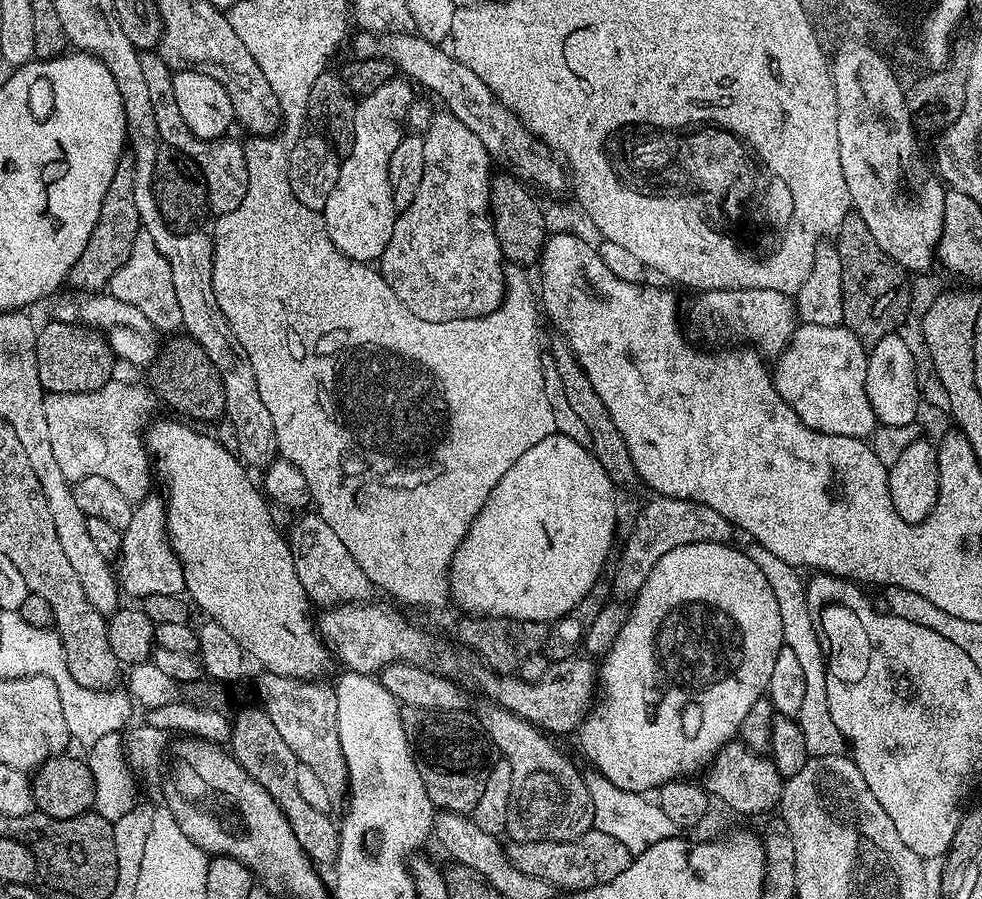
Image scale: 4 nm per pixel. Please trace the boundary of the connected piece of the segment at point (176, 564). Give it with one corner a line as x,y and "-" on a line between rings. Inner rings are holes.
149,494
133,507
130,526
123,529
123,544
118,555
118,583
125,593
137,598
150,594
180,596
185,591
184,567
174,554
168,538
166,504
155,494

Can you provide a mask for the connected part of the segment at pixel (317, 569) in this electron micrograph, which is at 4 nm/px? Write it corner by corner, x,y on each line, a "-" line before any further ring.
318,514
304,516
287,533
288,545
292,548
294,570
298,570
298,582
306,590
309,601
316,606
335,606
364,602
373,595
370,578
366,578
362,566
354,562
354,554
342,546
342,538
330,530
330,526

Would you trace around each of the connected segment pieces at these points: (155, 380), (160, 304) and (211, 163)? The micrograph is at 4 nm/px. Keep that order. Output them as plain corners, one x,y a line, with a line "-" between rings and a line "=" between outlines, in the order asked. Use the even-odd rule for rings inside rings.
176,334
161,347
157,357
147,369
151,391
164,400
181,417
189,421
216,420
225,415
226,394
224,383
206,350
187,334
=
146,234
137,236
130,250
130,258
114,274
110,294
146,314
161,334
176,334
182,328
182,306
178,306
178,294
174,294
174,282
166,258
156,248
154,238
=
152,50
140,52
142,62
142,75
146,78
146,86
150,90
150,106
156,123
156,135
167,147
176,149
177,152
193,160
195,167
204,175
206,190
208,191
207,211
213,217
224,216
234,210
246,195
248,185
248,171
244,157
243,143
238,139
228,140
203,140
184,127
182,114
178,114
178,106
174,102
174,72
163,56

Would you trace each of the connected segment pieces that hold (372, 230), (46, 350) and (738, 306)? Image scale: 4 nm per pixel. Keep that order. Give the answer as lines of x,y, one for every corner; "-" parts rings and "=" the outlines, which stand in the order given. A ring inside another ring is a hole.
385,79
371,96
363,97
357,103
354,134
347,149
348,157
343,157
338,182
334,182
334,190
330,190
330,198
326,198
326,206
322,210
324,225
328,227
334,246
351,260
379,261
396,224
398,210
392,201
388,177
390,151
386,150
386,144
384,148
384,124
380,121
380,112
392,112
393,118
399,122
405,119
410,94
407,86
403,84
405,81
396,79
=
47,321
37,329
35,361
38,362
39,384
51,395
96,392
113,379
116,357
103,333
82,324
=
710,288
701,291
697,296
700,297
693,302
688,316
686,312
686,324
690,332
692,327
693,337
696,335
708,344
716,344
719,340
744,340
740,342
759,350
765,357
776,358
784,351
798,327
797,301
786,292
769,288

